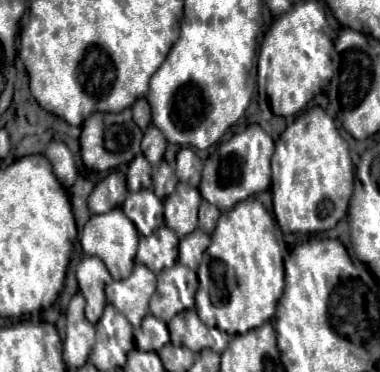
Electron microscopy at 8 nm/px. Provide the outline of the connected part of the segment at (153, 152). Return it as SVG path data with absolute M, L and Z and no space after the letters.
M150 124L146 128L144 140L142 140L142 152L144 152L146 160L156 168L162 162L164 150L166 150L166 138L164 138L164 134L154 124Z

